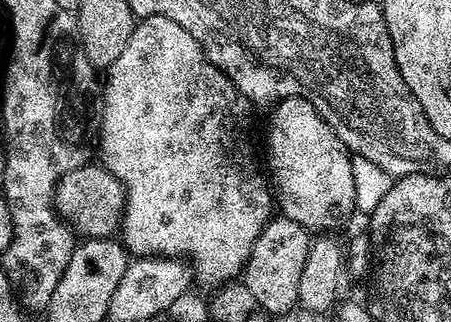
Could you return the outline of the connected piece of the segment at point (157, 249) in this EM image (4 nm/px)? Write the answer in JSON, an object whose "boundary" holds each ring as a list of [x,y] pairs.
{"boundary":[[[144,16],[136,23],[129,38],[129,46],[121,50],[121,58],[117,58],[117,62],[113,62],[105,69],[105,76],[107,81],[104,79],[101,84],[101,127],[97,141],[97,156],[103,167],[111,171],[127,191],[121,221],[123,247],[136,257],[170,256],[186,258],[188,261],[195,260],[193,276],[198,283],[200,280],[203,284],[218,286],[234,281],[247,264],[249,254],[253,250],[253,242],[257,242],[261,230],[273,216],[273,192],[264,169],[261,164],[259,169],[259,164],[255,161],[255,152],[251,149],[252,101],[239,93],[237,86],[227,77],[227,73],[213,66],[213,62],[209,62],[205,50],[197,42],[197,38],[193,38],[193,34],[185,30],[185,26],[177,26],[177,22],[164,16]]]}

